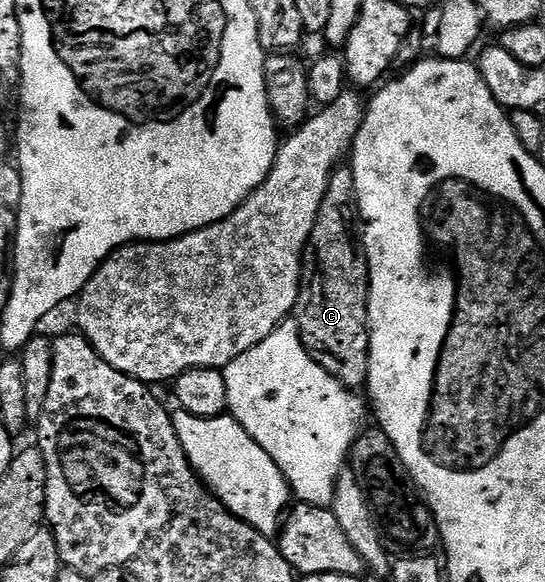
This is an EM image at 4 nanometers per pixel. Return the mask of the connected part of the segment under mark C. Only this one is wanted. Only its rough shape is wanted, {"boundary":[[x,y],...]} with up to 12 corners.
{"boundary":[[355,175],[329,178],[303,252],[303,345],[367,383],[371,276]]}

